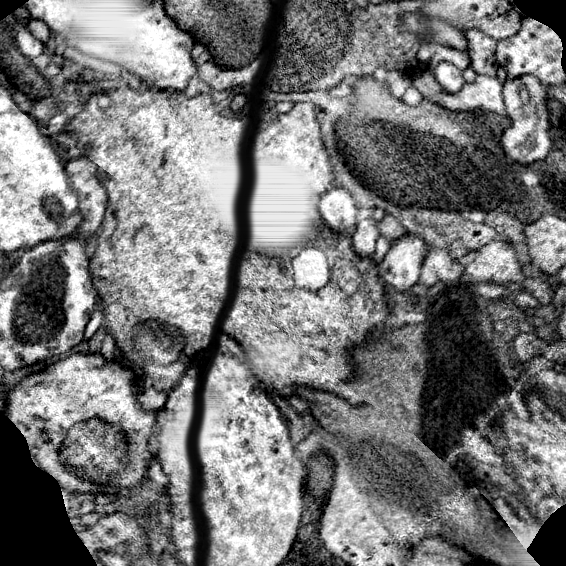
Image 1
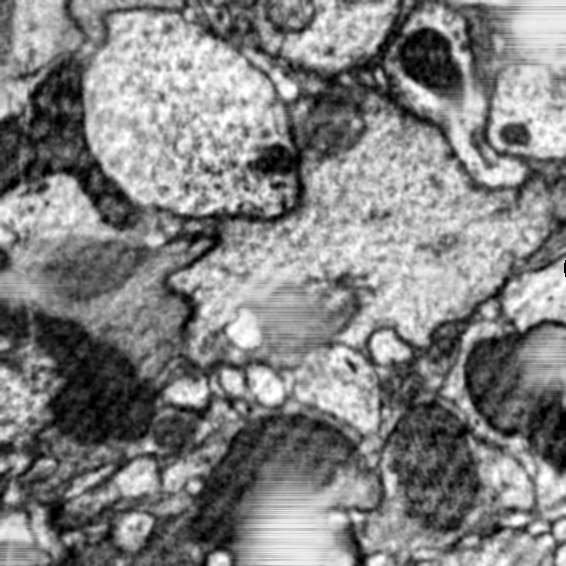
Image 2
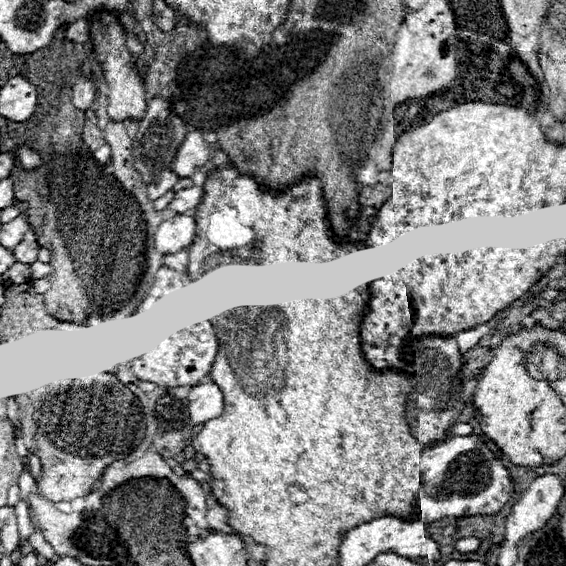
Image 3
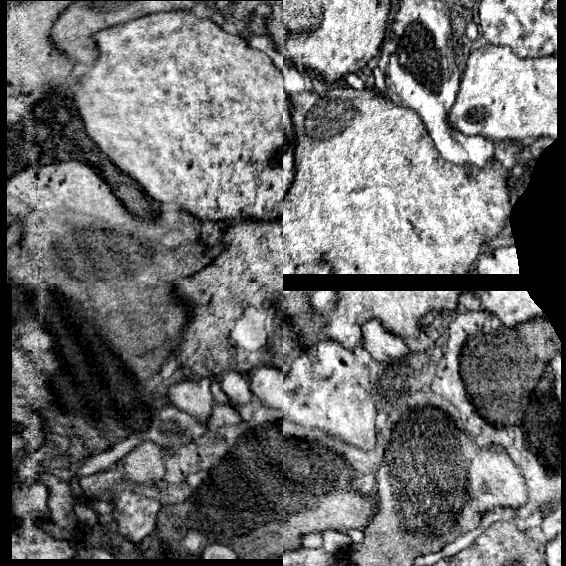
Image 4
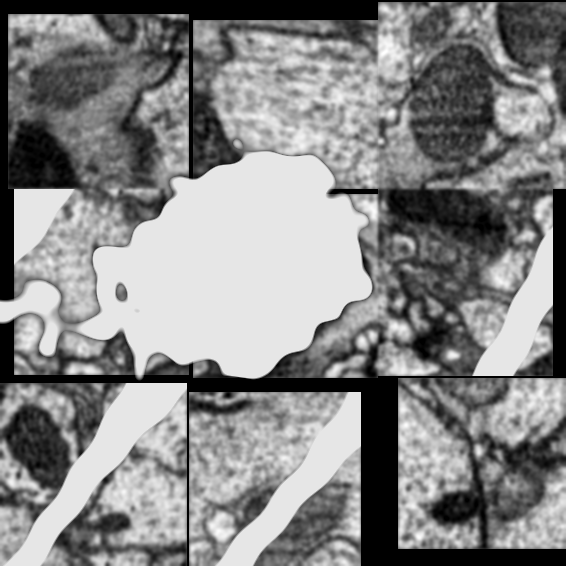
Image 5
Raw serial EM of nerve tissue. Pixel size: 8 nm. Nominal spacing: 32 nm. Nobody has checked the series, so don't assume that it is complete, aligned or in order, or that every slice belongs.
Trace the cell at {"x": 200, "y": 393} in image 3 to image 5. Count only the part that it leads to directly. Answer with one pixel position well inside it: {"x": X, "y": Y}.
{"x": 73, "y": 370}

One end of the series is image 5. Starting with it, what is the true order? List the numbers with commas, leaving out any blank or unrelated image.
5, 1, 4, 2, 3

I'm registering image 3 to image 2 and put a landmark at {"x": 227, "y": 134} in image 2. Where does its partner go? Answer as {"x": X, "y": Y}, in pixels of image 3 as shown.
{"x": 443, "y": 265}

